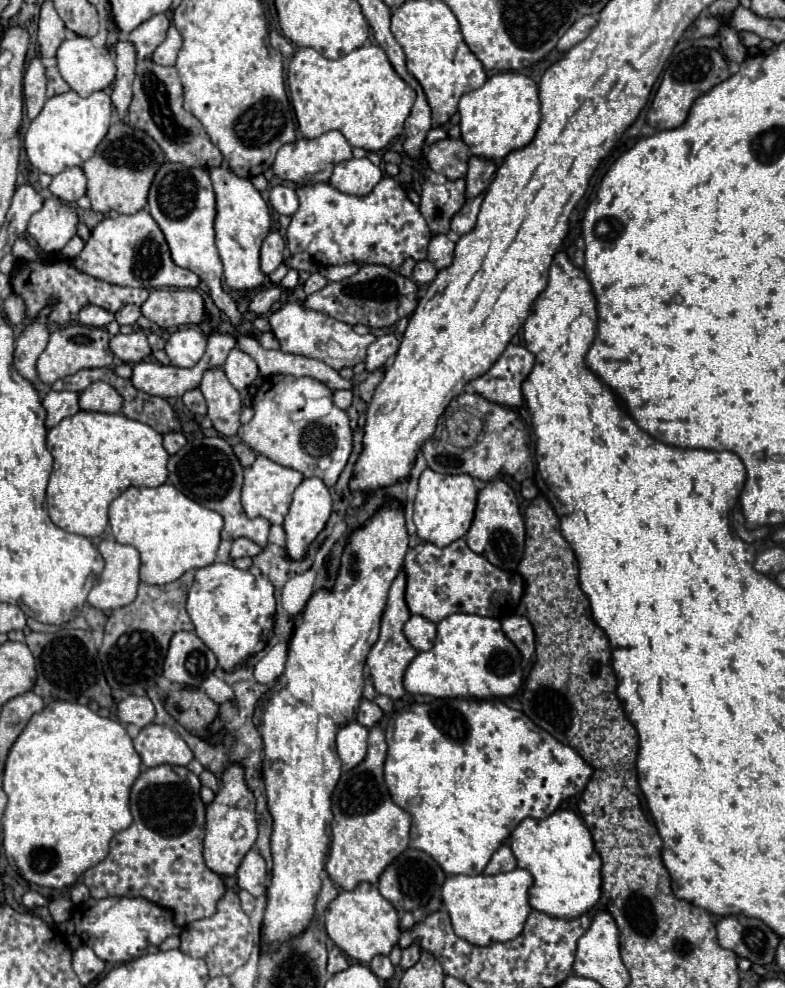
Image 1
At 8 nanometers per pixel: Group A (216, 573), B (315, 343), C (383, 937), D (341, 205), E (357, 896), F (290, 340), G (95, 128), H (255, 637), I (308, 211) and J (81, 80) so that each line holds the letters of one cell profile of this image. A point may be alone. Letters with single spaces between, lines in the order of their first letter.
A H
B F
C E
D I
G
J

